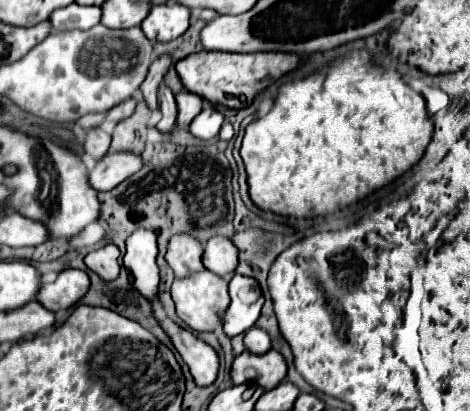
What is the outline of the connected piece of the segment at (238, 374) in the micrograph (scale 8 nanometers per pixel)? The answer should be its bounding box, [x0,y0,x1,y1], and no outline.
[230,349,286,391]

